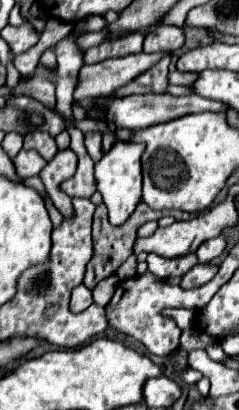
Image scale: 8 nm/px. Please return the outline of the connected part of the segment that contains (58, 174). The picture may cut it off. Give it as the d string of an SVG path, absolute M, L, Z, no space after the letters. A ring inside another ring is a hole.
M63 149L63 151L57 151L57 155L45 165L41 173L43 185L53 205L61 211L65 219L71 219L75 215L75 209L73 209L73 203L65 203L65 193L59 191L59 183L69 179L75 173L75 169L77 169L77 155L71 149Z

